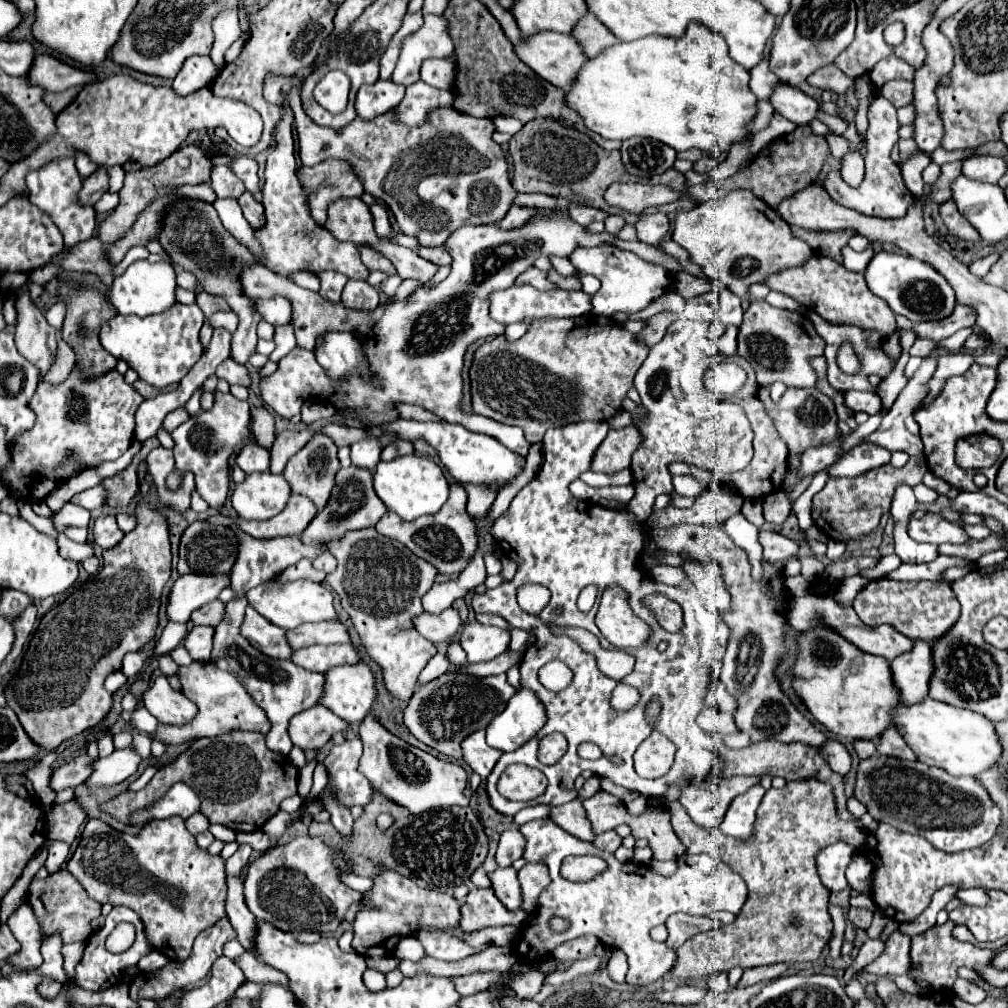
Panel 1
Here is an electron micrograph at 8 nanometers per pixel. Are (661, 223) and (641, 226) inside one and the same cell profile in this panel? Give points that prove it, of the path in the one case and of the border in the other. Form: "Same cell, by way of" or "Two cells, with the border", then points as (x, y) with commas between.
Same cell, by way of (651, 219)

